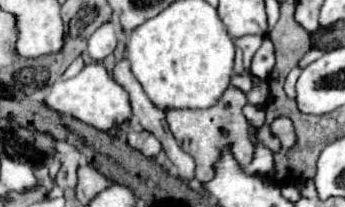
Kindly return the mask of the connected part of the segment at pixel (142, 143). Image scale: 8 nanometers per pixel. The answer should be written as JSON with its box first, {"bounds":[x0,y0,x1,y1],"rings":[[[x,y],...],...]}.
{"bounds":[127,131,161,157],"rings":[[[129,131],[129,137],[127,137],[129,145],[137,151],[141,151],[145,157],[157,157],[157,153],[161,151],[161,143],[155,135],[151,135],[149,131],[141,131],[141,133],[133,133]]]}

